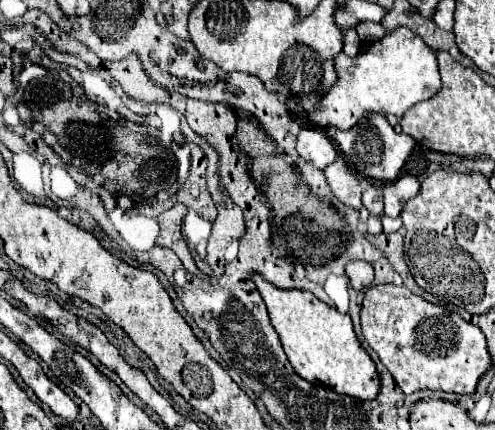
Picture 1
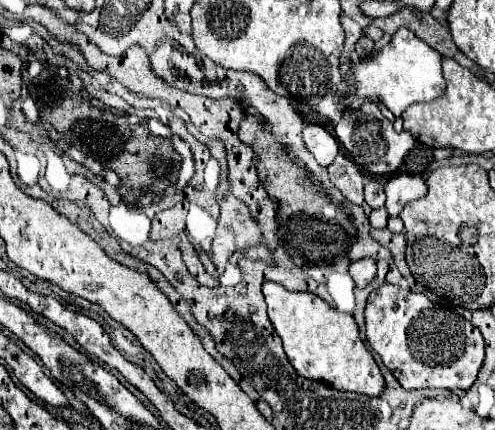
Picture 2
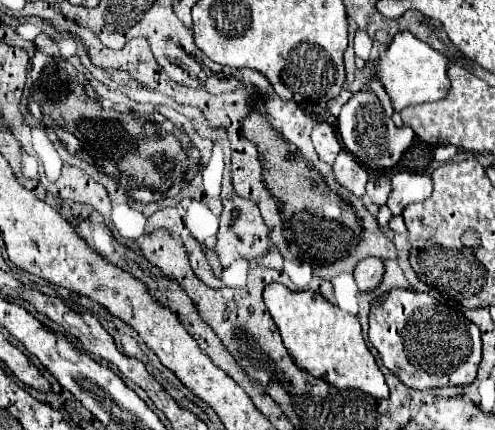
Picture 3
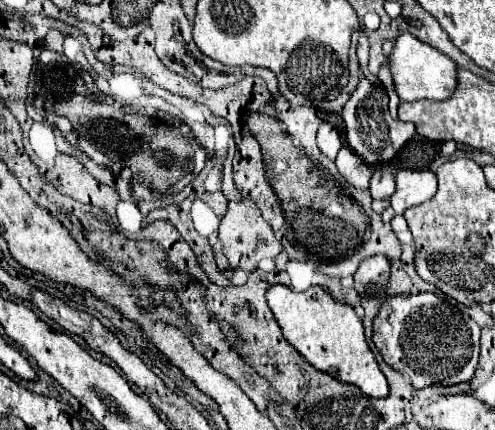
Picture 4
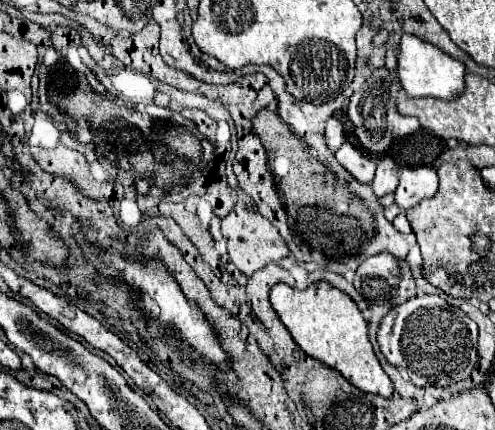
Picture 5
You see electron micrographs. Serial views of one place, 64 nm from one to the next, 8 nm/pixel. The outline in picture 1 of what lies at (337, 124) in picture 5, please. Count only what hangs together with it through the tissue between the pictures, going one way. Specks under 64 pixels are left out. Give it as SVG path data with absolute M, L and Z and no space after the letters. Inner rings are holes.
M302 128L296 140L296 152L306 160L312 162L316 168L324 170L332 160L336 160L334 144L320 132L318 128Z

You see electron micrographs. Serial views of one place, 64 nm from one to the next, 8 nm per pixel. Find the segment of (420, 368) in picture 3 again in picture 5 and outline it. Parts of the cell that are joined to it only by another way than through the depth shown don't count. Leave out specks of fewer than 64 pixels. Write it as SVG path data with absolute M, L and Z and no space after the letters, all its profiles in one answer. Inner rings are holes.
M438 294L414 296L390 308L380 320L376 340L390 364L406 372L414 386L450 386L466 380L478 362L478 326L460 308L450 306Z

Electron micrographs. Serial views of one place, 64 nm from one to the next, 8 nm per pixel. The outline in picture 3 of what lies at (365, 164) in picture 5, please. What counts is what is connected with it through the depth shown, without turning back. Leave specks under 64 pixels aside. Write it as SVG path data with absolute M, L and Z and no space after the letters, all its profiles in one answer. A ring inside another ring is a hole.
M342 150L336 158L336 162L332 164L334 170L334 178L338 180L340 186L348 188L354 196L362 198L364 196L364 186L368 182L368 174L366 170L354 160L354 156L348 150Z

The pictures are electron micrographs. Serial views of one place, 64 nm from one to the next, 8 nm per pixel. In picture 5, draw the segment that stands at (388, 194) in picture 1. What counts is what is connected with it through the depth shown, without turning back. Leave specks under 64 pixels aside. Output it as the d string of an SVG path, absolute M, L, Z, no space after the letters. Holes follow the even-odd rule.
M430 166L418 168L402 168L400 170L400 184L394 192L394 202L400 210L408 210L420 204L426 198L432 198L438 190L438 176L436 170Z

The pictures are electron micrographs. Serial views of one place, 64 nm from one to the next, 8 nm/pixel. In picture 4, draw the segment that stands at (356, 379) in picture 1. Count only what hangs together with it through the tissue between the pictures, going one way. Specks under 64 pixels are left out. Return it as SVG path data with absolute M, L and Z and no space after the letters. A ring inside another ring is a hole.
M274 284L268 288L266 302L276 322L280 324L288 344L292 344L310 366L330 374L340 382L358 386L362 392L366 392L372 398L388 396L386 376L380 372L378 362L370 346L366 344L362 320L348 304L336 302L320 286L308 288L306 292L292 292L288 286L282 284Z

